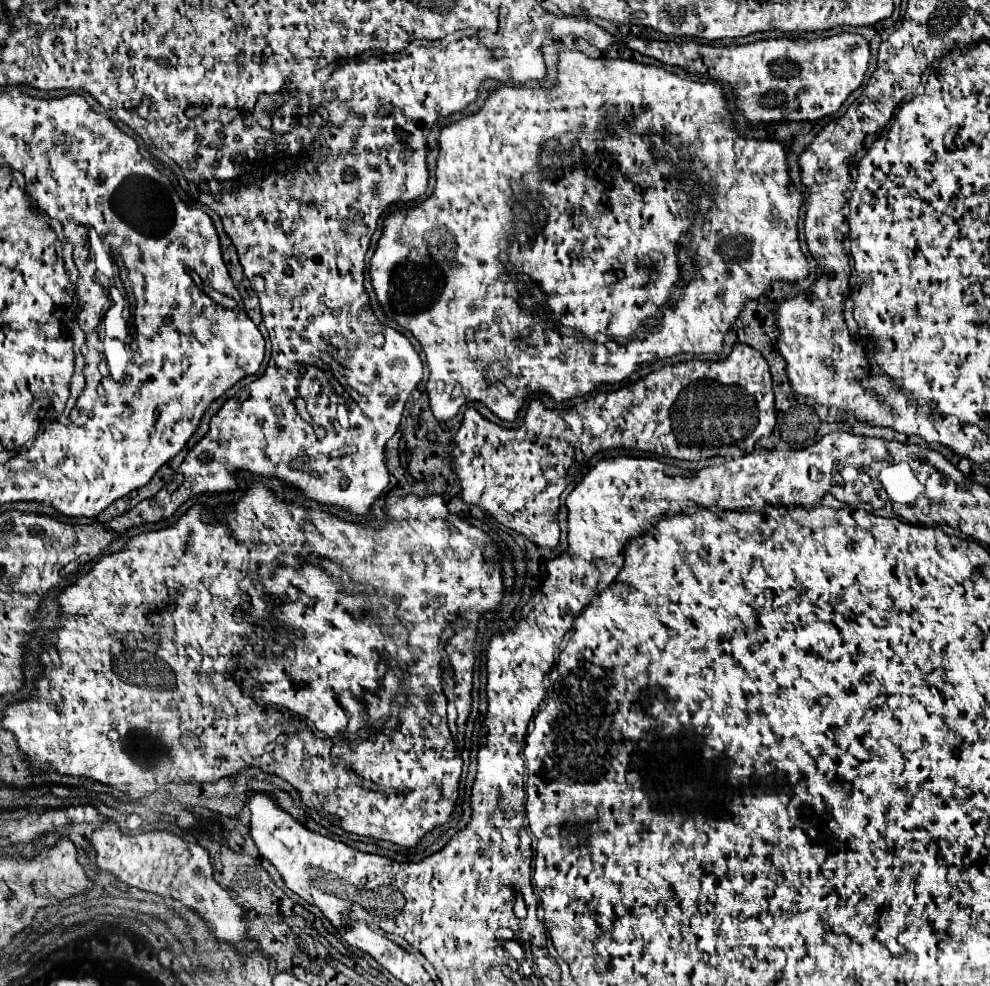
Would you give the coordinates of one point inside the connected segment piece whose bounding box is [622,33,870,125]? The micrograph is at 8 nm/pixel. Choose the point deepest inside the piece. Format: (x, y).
(783, 79)

